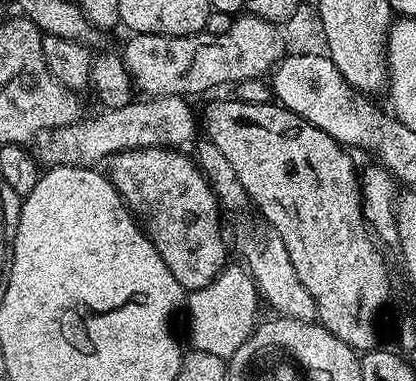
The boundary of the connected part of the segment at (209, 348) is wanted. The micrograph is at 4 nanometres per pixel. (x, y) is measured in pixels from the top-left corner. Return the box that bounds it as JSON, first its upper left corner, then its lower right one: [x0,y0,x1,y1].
[187,267,258,358]

